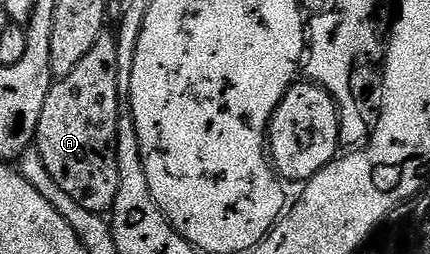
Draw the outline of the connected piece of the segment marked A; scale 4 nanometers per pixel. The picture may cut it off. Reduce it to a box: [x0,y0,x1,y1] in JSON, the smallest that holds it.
[34,33,119,215]

